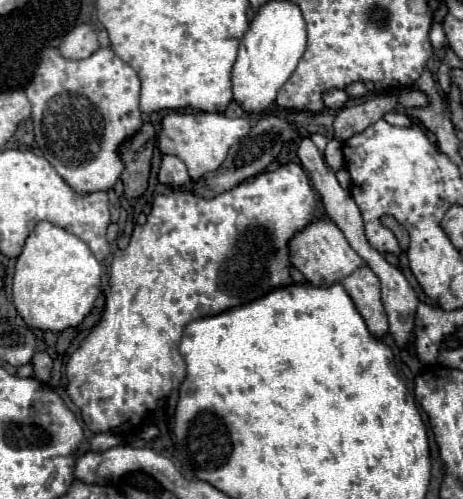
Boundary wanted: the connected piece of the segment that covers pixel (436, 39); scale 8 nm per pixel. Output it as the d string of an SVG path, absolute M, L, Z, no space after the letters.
M439 23L432 24L432 27L429 33L429 39L431 41L431 44L434 50L439 49L443 46L446 36L441 24Z

